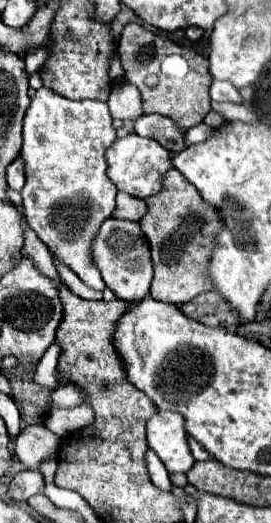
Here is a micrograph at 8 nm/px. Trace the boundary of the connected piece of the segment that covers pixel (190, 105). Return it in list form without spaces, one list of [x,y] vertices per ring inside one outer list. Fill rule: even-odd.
[[[128,23],[118,39],[118,57],[122,61],[122,67],[126,71],[126,79],[134,83],[142,91],[142,103],[144,113],[160,113],[168,115],[172,121],[176,121],[180,127],[190,129],[206,117],[210,111],[210,71],[208,71],[208,59],[198,55],[194,49],[176,45],[164,37],[154,35],[146,27],[138,23]],[[180,55],[188,63],[188,67],[180,67],[180,73],[164,73],[162,65],[168,57]]]

